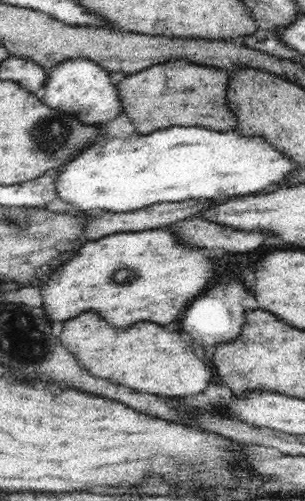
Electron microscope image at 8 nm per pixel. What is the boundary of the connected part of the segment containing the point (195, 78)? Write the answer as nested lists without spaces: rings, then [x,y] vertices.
[[[169,61],[163,65],[153,65],[149,69],[143,69],[135,75],[123,78],[117,87],[123,110],[127,116],[131,118],[136,133],[154,133],[159,129],[167,129],[167,127],[175,127],[175,125],[199,126],[205,129],[233,129],[236,127],[235,115],[229,111],[227,107],[227,71],[223,69],[209,69],[209,67],[201,67],[201,65],[191,65],[187,61]]]

